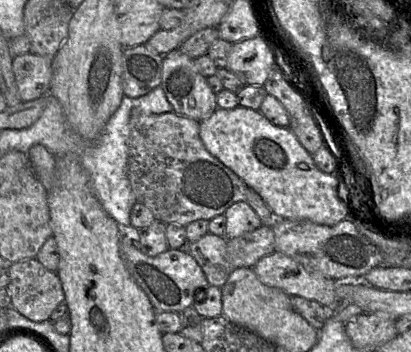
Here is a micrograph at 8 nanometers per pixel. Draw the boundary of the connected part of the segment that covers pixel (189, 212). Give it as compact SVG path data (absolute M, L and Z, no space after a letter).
M132 111L127 159L127 175L137 202L147 206L156 221L187 226L196 220L211 220L224 214L233 203L246 201L247 185L228 167L212 156L200 138L200 122L174 111L146 115Z

